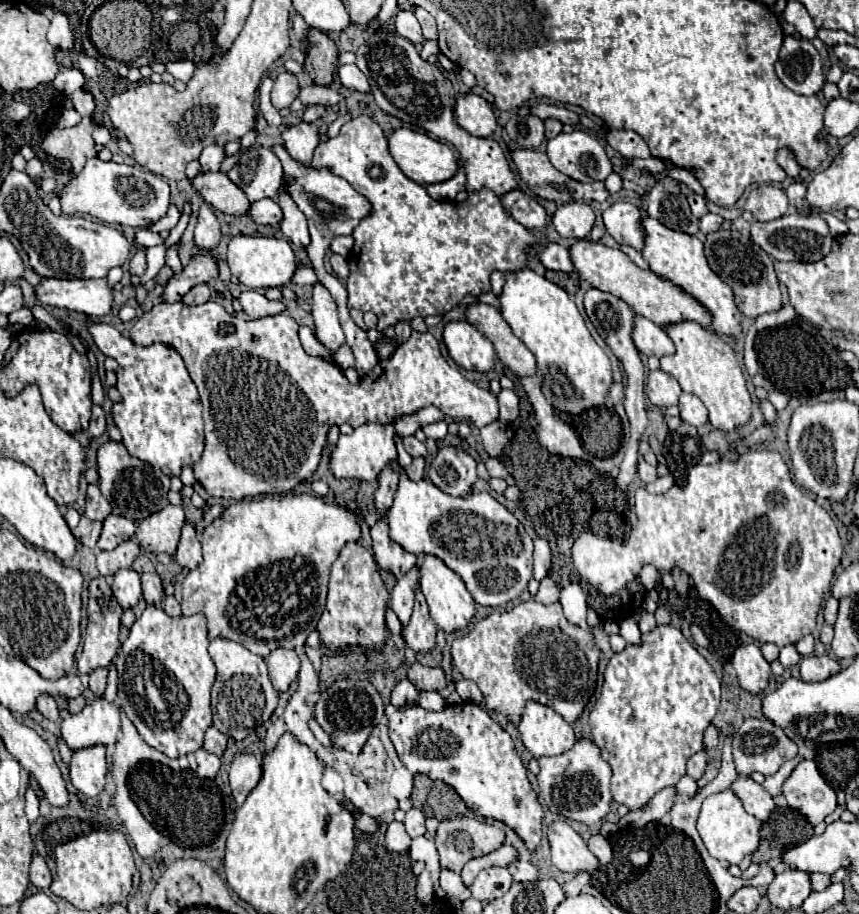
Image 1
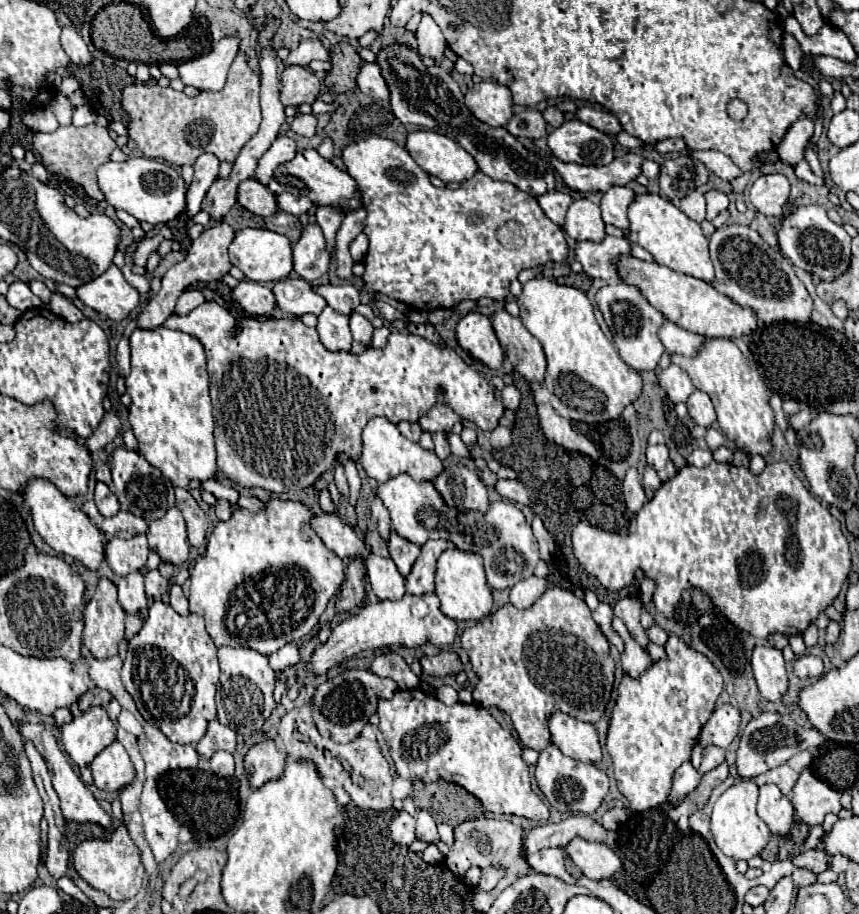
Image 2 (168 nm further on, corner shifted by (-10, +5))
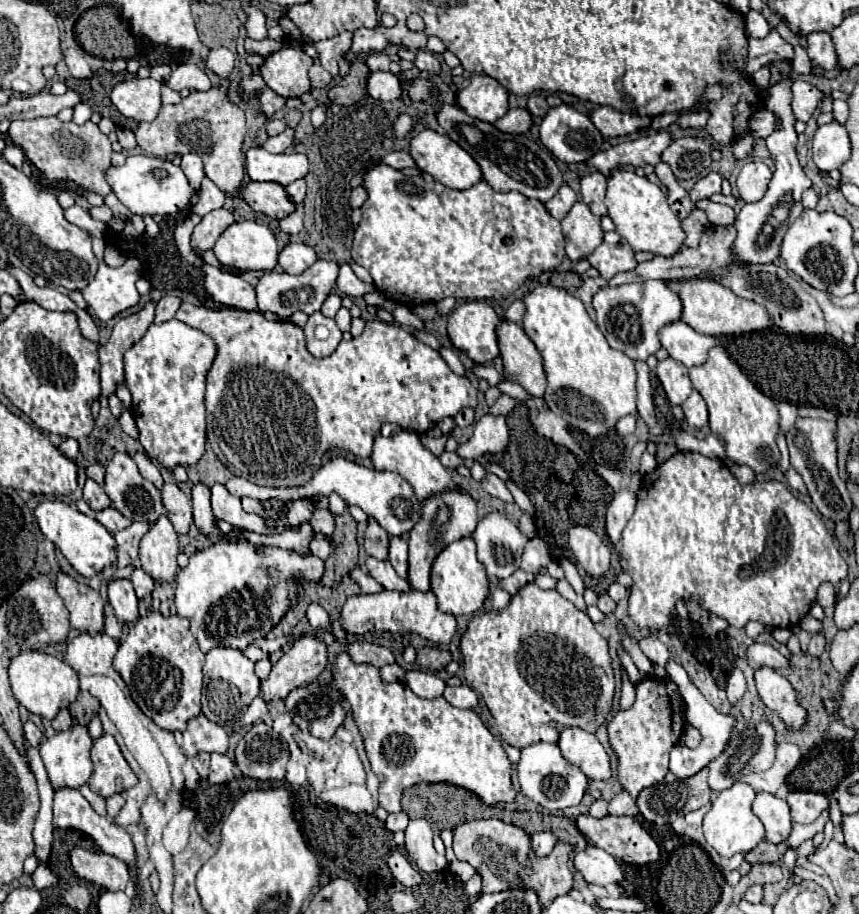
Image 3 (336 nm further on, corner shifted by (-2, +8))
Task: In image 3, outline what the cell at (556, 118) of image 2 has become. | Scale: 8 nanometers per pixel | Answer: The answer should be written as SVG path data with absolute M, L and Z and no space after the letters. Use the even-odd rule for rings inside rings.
M531 95L531 97L527 99L527 109L529 109L529 113L531 113L531 115L543 117L543 115L547 113L549 105L547 105L545 97L541 97L541 95Z

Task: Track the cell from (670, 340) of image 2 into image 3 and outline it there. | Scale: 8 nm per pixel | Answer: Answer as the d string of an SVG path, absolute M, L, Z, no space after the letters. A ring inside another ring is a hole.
M683 321L665 325L659 333L659 339L669 355L687 367L703 365L707 361L709 349L719 344L715 337L701 335Z

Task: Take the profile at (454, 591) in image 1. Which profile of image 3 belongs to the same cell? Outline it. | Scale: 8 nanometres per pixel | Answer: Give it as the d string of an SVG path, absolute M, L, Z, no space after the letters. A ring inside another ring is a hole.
M463 537L451 545L447 545L435 559L431 569L431 591L439 599L439 609L451 615L473 615L481 609L483 601L489 595L489 577L485 567L475 555L475 541L471 537Z

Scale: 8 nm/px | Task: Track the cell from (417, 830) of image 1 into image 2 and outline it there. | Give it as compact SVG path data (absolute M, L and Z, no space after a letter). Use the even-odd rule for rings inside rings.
M419 810L419 814L417 814L417 838L427 840L427 842L437 842L437 838L439 838L437 824L427 810Z

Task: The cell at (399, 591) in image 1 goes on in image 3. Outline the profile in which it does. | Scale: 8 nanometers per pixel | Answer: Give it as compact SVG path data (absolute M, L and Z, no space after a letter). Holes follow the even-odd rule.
M457 489L453 493L443 493L427 499L421 509L421 521L409 531L409 583L417 591L429 591L429 575L435 557L453 541L469 537L477 527L477 503L469 493Z

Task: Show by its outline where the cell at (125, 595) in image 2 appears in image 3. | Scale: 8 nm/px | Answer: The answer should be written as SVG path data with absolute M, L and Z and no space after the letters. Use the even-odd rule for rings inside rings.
M117 579L109 583L109 605L121 625L133 623L137 615L137 597L129 579Z

